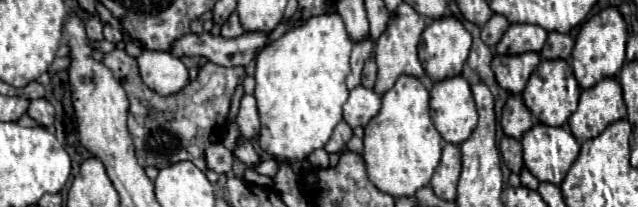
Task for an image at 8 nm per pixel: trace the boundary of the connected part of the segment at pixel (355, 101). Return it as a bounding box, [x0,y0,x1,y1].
[344,86,382,128]

